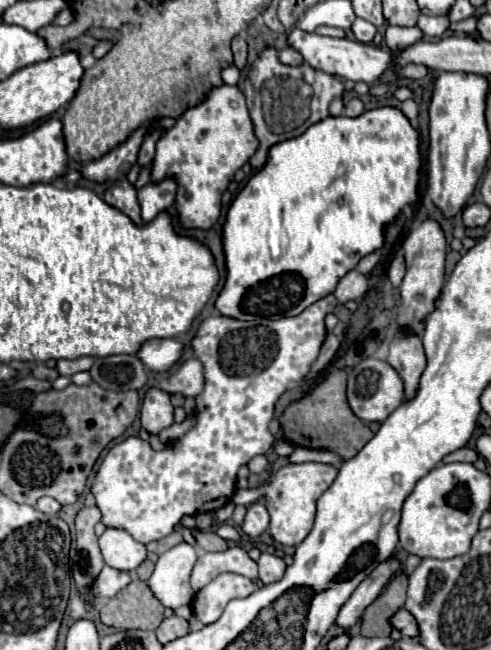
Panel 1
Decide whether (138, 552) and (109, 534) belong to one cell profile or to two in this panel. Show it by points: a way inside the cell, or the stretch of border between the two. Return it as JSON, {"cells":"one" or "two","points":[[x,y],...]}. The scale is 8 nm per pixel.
{"cells":"one","points":[[121,549]]}

